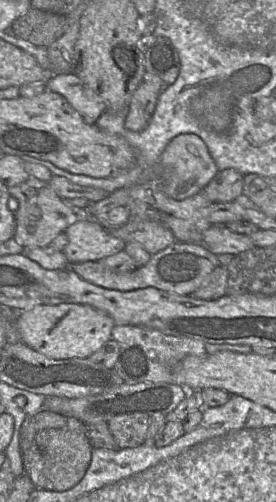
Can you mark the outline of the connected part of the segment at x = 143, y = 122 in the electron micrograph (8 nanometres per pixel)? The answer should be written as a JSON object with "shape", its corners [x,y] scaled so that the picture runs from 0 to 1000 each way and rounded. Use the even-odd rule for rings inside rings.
{"shape":[[[514,163],[467,199],[453,255],[493,263],[525,257],[562,221],[569,199],[569,187],[533,165]]]}

